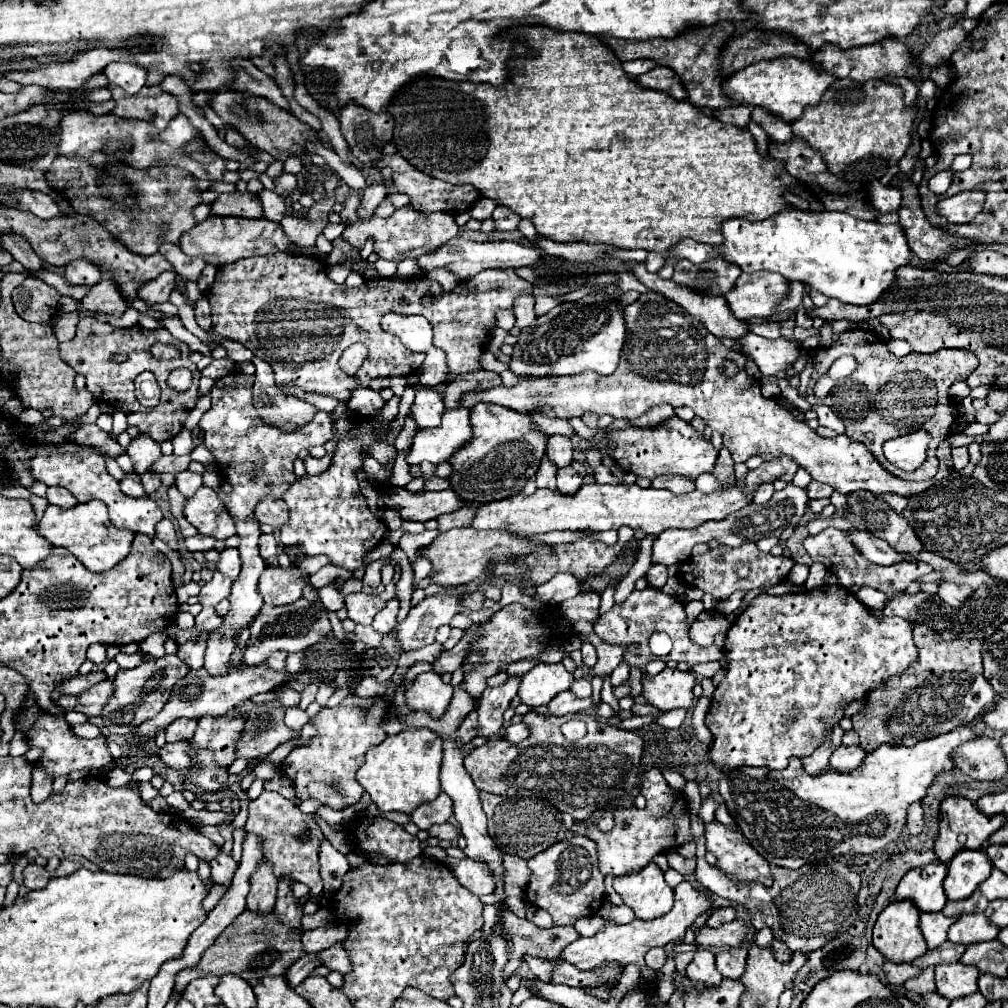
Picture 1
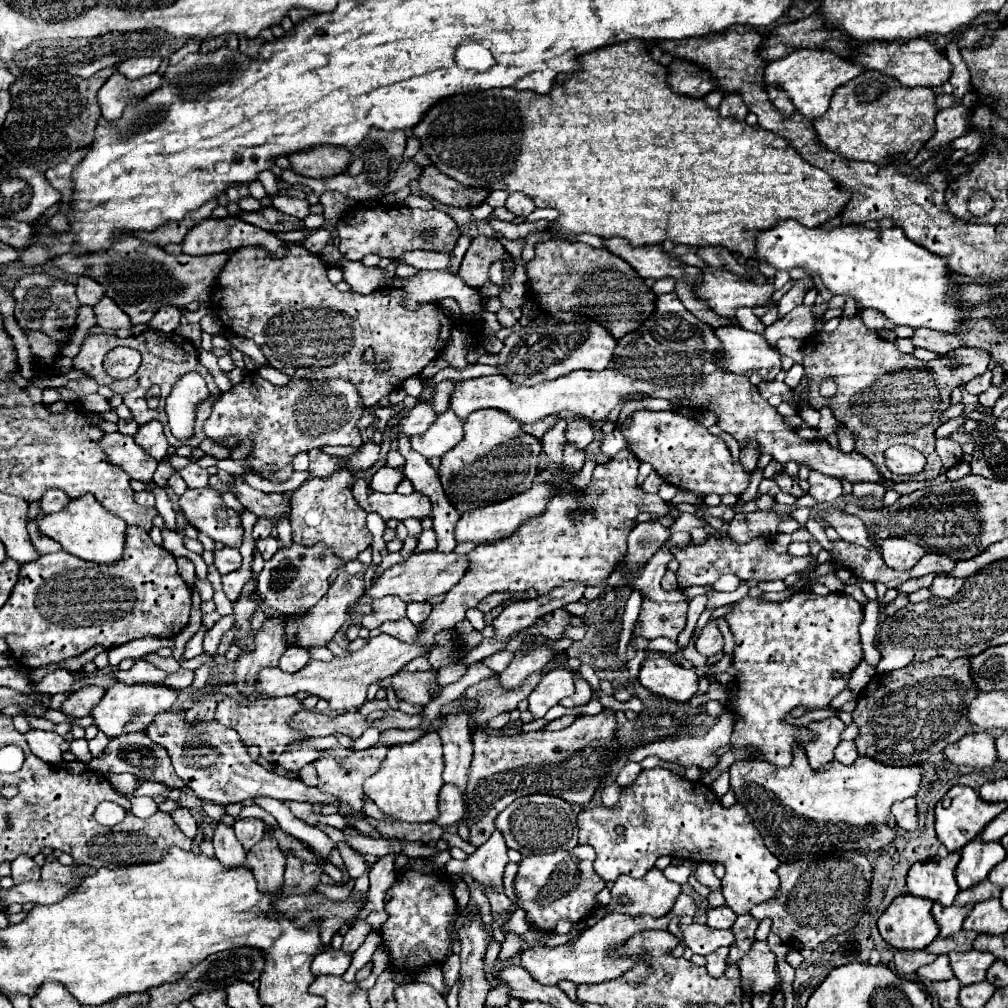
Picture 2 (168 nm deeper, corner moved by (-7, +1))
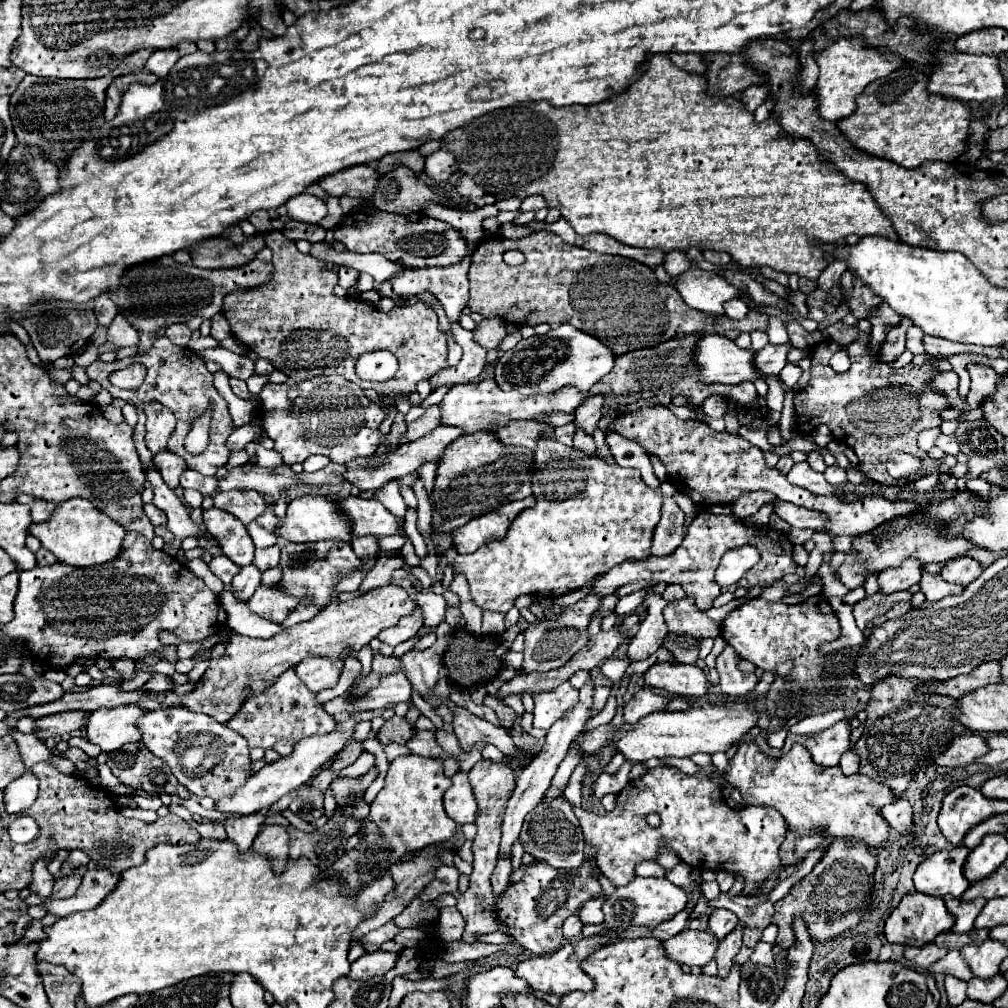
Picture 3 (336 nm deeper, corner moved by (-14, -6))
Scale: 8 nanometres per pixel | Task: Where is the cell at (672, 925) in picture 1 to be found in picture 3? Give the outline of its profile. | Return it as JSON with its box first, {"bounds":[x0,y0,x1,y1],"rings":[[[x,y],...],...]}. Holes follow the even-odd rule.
{"bounds":[515,933,617,995],"rings":[[[605,933],[605,935],[593,935],[589,939],[573,939],[569,943],[565,943],[559,951],[551,953],[551,955],[541,955],[541,957],[531,957],[519,963],[515,975],[525,979],[529,983],[529,987],[537,993],[555,993],[555,995],[565,995],[571,991],[591,991],[595,987],[593,979],[589,975],[583,973],[583,969],[579,967],[583,959],[587,959],[593,951],[597,951],[601,945],[605,943],[613,943],[617,937],[615,933]]]}

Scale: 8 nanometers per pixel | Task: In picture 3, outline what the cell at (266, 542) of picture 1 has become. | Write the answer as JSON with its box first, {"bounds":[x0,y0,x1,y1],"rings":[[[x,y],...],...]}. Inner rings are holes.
{"bounds":[253,545,279,571],"rings":[[[277,545],[267,547],[267,549],[257,549],[257,551],[255,551],[253,565],[255,565],[259,571],[267,571],[267,569],[275,567],[277,563],[279,563],[279,547],[277,547]]]}

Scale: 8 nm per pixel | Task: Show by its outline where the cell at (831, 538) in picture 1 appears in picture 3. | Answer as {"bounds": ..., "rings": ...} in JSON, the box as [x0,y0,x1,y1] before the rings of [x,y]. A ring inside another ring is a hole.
{"bounds":[941,557,983,587],"rings":[[[971,557],[951,559],[949,565],[945,565],[943,571],[941,571],[941,575],[943,575],[945,581],[957,583],[957,585],[963,585],[963,587],[967,587],[971,581],[975,581],[981,573],[983,573],[981,563],[975,561],[975,559],[971,559]]]}

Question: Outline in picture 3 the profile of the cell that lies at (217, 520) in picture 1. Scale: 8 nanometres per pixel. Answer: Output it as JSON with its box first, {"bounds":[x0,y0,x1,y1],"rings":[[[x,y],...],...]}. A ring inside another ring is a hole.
{"bounds":[203,507,255,567],"rings":[[[211,507],[211,509],[203,511],[203,523],[205,523],[207,531],[217,539],[223,553],[235,565],[239,565],[239,567],[251,565],[255,545],[247,533],[247,529],[243,527],[243,523],[239,523],[239,519],[235,519],[233,515],[227,515],[225,511],[219,511],[217,507]]]}

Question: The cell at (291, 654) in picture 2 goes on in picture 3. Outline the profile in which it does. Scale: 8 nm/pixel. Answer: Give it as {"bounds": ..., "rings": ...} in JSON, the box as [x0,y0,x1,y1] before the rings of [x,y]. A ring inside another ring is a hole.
{"bounds":[295,659,343,693],"rings":[[[305,659],[303,663],[299,663],[299,667],[295,669],[297,677],[305,683],[305,687],[313,693],[323,691],[323,689],[331,689],[337,685],[339,675],[343,671],[343,661],[339,659]]]}

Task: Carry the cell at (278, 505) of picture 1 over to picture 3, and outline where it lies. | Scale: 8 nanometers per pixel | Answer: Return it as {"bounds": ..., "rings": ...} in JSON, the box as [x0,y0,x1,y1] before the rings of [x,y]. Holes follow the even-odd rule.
{"bounds":[213,491,265,525],"rings":[[[221,491],[213,497],[213,503],[217,509],[223,509],[237,519],[241,519],[245,525],[249,525],[255,517],[259,517],[265,511],[263,495],[257,491]]]}

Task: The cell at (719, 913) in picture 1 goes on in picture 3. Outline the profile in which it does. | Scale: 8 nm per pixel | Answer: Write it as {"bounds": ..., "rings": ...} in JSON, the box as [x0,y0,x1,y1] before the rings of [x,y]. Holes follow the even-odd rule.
{"bounds":[709,909,737,937],"rings":[[[715,909],[711,915],[709,915],[709,931],[715,935],[715,937],[725,937],[725,935],[729,935],[729,931],[733,931],[735,929],[735,925],[737,925],[737,917],[731,913],[731,911],[727,911],[727,909]]]}

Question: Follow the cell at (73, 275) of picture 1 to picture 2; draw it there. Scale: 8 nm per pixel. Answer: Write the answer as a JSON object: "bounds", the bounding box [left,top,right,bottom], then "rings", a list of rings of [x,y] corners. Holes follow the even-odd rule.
{"bounds":[76,276,104,306],"rings":[[[78,276],[78,284],[76,284],[76,296],[82,304],[94,306],[98,304],[98,300],[104,296],[104,288],[92,280],[90,276]]]}

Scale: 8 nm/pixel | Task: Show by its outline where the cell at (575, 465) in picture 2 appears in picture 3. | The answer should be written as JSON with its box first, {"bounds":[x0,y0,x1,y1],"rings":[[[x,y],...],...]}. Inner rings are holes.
{"bounds":[573,429,595,453],"rings":[[[577,429],[575,435],[573,435],[573,445],[579,447],[581,451],[587,451],[587,453],[595,453],[595,441],[591,435],[587,435],[583,429]]]}

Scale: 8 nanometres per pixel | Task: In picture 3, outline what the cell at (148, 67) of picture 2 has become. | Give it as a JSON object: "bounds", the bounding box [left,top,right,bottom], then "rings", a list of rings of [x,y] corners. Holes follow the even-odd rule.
{"bounds":[145,47,179,77],"rings":[[[171,47],[171,49],[161,49],[161,51],[155,51],[155,53],[149,57],[145,69],[151,71],[151,73],[155,73],[157,77],[165,77],[165,75],[171,71],[171,67],[175,65],[177,59],[179,59],[179,53],[177,53],[175,47]]]}

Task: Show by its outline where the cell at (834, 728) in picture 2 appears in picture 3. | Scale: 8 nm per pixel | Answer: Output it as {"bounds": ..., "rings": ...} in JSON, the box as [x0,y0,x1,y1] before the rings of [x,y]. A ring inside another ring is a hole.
{"bounds":[755,721,851,767],"rings":[[[839,721],[815,737],[801,737],[788,732],[781,749],[770,747],[761,735],[758,735],[755,740],[761,751],[775,758],[781,757],[791,749],[793,744],[799,743],[811,753],[815,763],[823,767],[834,767],[839,765],[841,756],[851,747],[849,735],[851,735],[849,725],[845,721]]]}

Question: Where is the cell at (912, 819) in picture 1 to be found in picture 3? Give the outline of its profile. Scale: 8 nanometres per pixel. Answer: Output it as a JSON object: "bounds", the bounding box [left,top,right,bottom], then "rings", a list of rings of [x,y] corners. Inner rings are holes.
{"bounds":[879,797,913,835],"rings":[[[905,797],[889,803],[889,805],[883,805],[879,809],[879,813],[885,817],[885,821],[897,829],[901,835],[907,835],[913,831],[913,811],[911,811],[911,805]]]}

